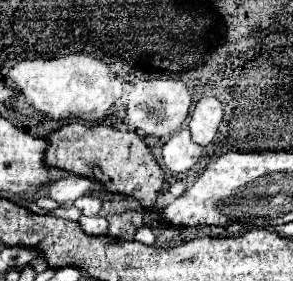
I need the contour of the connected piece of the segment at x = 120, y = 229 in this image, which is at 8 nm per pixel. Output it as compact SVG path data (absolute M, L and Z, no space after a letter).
M136 209L124 211L120 215L108 215L108 235L116 239L128 239L132 241L136 235L136 229L144 225L144 215Z

